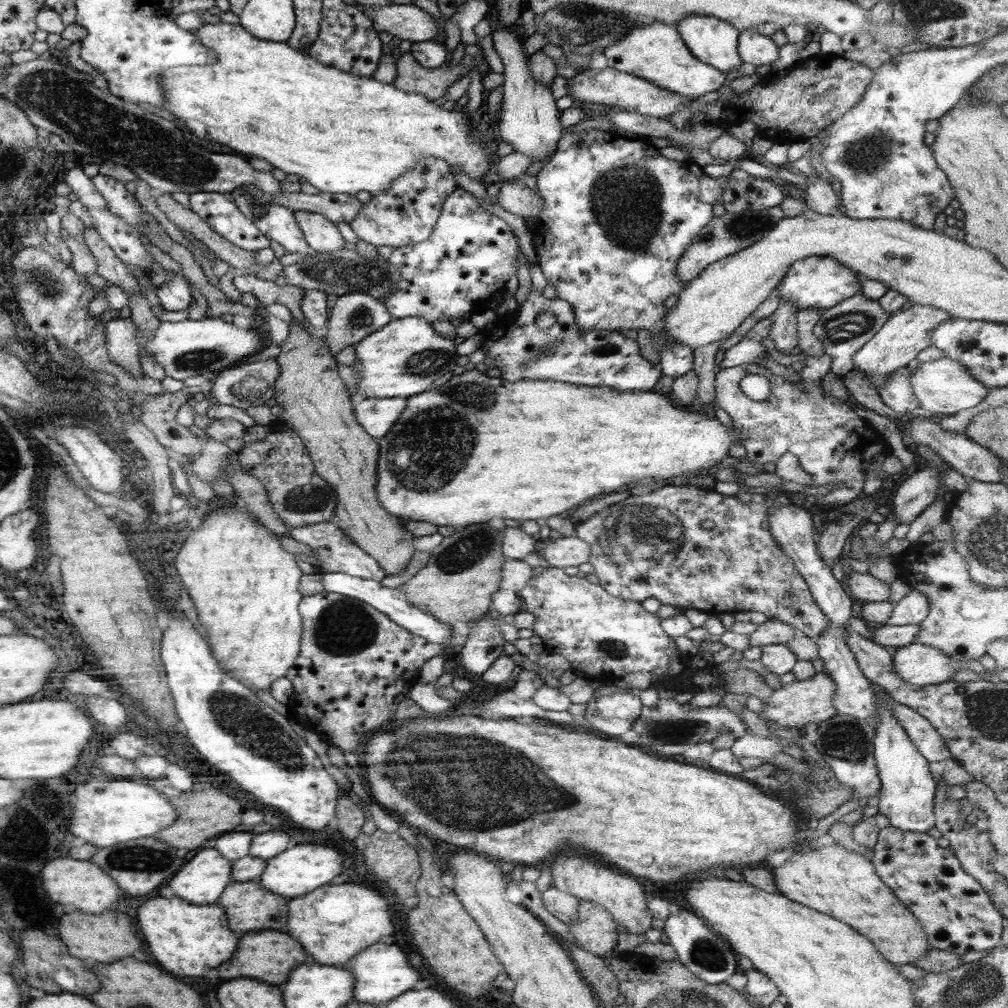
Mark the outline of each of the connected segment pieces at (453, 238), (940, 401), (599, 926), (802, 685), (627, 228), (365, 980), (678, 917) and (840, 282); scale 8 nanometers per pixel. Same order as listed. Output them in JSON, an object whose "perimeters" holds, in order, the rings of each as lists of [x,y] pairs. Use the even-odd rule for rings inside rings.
{"perimeters":[[[[458,187],[446,197],[445,204],[442,207],[439,217],[437,218],[432,234],[424,242],[414,243],[412,246],[399,246],[391,253],[388,260],[392,265],[398,267],[398,280],[396,280],[396,284],[394,284],[394,289],[392,289],[386,297],[380,298],[380,300],[382,301],[382,304],[386,306],[386,310],[388,310],[393,319],[412,316],[422,318],[430,325],[436,321],[450,321],[455,323],[462,321],[463,317],[468,315],[472,316],[478,309],[485,306],[486,300],[491,297],[492,294],[502,292],[506,288],[510,277],[518,273],[518,266],[520,266],[520,263],[518,263],[518,252],[519,242],[517,236],[514,234],[513,228],[506,221],[502,220],[502,218],[492,214],[486,207],[483,206],[483,204],[479,205],[472,193]]],[[[940,358],[934,361],[922,362],[920,367],[910,375],[913,393],[919,400],[920,408],[938,416],[952,416],[960,410],[973,408],[989,393],[984,386],[960,362],[952,358]]],[[[580,901],[578,905],[578,922],[569,927],[576,946],[607,957],[615,945],[617,922],[602,905],[588,901]]],[[[821,671],[808,680],[795,680],[775,690],[770,694],[769,701],[764,702],[762,713],[766,719],[778,722],[785,728],[799,730],[803,734],[803,728],[806,723],[819,723],[837,714],[836,707],[833,705],[833,696],[836,691],[837,686],[834,680]]],[[[591,129],[588,131],[580,131],[580,133],[572,132],[572,133],[566,133],[564,131],[563,135],[561,136],[561,139],[559,140],[557,144],[556,152],[552,156],[552,159],[544,165],[544,167],[535,175],[537,186],[537,191],[540,193],[540,196],[542,198],[542,201],[545,202],[545,205],[542,206],[541,213],[537,216],[537,218],[534,220],[535,229],[534,231],[531,231],[532,236],[534,236],[534,246],[536,250],[536,256],[537,256],[537,264],[540,266],[542,273],[544,273],[544,278],[548,280],[548,284],[552,284],[554,288],[556,289],[556,292],[558,293],[558,297],[562,301],[568,302],[570,306],[572,306],[574,317],[576,318],[576,325],[578,325],[578,329],[581,330],[609,330],[609,331],[620,331],[620,330],[648,330],[648,332],[651,332],[651,334],[654,334],[654,337],[656,337],[656,341],[662,345],[662,350],[660,350],[660,363],[662,372],[666,376],[671,376],[672,378],[678,378],[681,377],[683,374],[686,374],[690,369],[693,368],[693,351],[688,348],[688,346],[682,346],[682,344],[668,344],[668,340],[664,340],[664,338],[660,338],[658,334],[661,334],[664,329],[664,317],[666,317],[666,308],[664,307],[664,301],[666,298],[672,295],[680,295],[684,289],[686,289],[687,284],[682,284],[680,282],[680,278],[678,278],[677,272],[677,266],[678,261],[680,258],[682,258],[682,255],[685,254],[686,250],[688,250],[688,247],[695,241],[695,238],[699,234],[699,232],[715,217],[714,212],[712,211],[712,208],[714,208],[714,204],[721,203],[722,202],[722,193],[725,189],[725,185],[721,185],[717,181],[715,181],[715,178],[710,177],[704,173],[704,168],[700,165],[696,164],[691,158],[689,158],[687,161],[675,161],[672,159],[668,159],[664,157],[658,147],[655,147],[650,140],[642,139],[640,137],[637,138],[628,138],[626,136],[621,136],[616,132],[612,131],[600,131],[598,129]]],[[[378,942],[362,950],[348,963],[347,968],[354,975],[355,985],[353,1001],[360,1001],[380,1006],[386,1004],[406,990],[412,990],[414,984],[420,980],[420,972],[410,964],[406,952],[396,944],[382,944]]],[[[682,905],[676,913],[665,918],[663,934],[668,939],[668,943],[676,949],[678,961],[685,964],[698,978],[710,984],[726,983],[728,976],[740,970],[739,957],[734,954],[730,943],[712,930],[702,917]]],[[[808,257],[793,262],[788,267],[782,283],[776,287],[776,292],[782,297],[782,302],[792,302],[796,312],[802,310],[830,309],[846,298],[860,294],[858,274],[854,273],[839,260],[832,257]]]]}

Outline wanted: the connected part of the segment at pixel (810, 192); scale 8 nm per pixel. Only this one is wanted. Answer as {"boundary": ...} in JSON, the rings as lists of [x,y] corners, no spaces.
{"boundary":[[[812,175],[805,176],[805,181],[807,187],[804,200],[810,209],[823,215],[841,214],[836,210],[836,206],[841,201],[836,183],[828,183],[822,177],[813,177]]]}

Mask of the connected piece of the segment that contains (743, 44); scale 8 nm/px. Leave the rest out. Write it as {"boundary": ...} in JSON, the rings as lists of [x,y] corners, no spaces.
{"boundary":[[[753,29],[741,31],[738,37],[737,51],[743,62],[754,64],[754,66],[771,64],[779,55],[778,45],[770,37]]]}

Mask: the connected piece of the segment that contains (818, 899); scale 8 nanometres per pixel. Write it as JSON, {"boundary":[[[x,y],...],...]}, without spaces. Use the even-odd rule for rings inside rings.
{"boundary":[[[833,843],[829,846],[810,848],[806,852],[796,851],[784,865],[778,868],[771,868],[778,886],[778,892],[793,902],[809,906],[812,910],[833,916],[846,922],[854,930],[863,934],[868,940],[874,943],[878,952],[895,965],[913,964],[919,958],[924,958],[931,951],[927,940],[927,932],[922,928],[920,922],[914,917],[902,902],[898,901],[893,891],[880,878],[875,871],[871,860],[853,851],[844,849],[840,844]]]}

